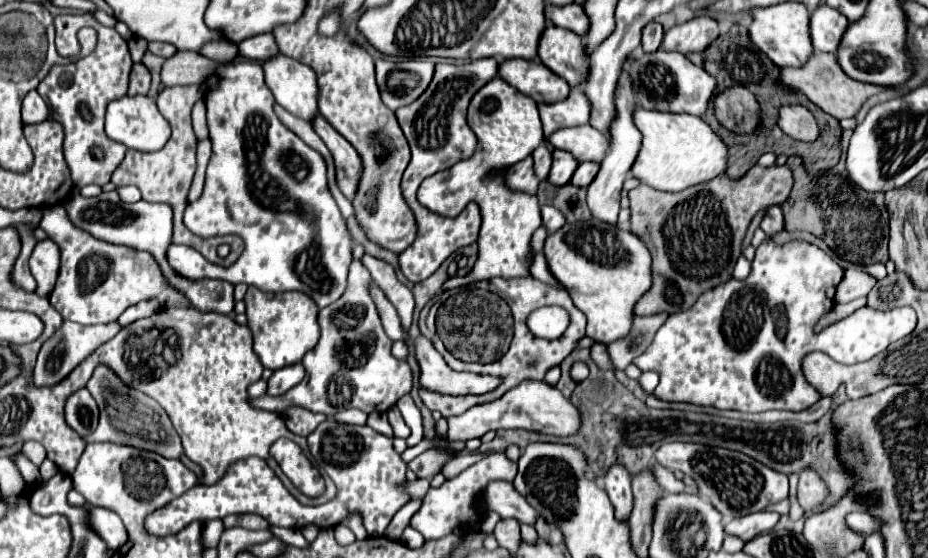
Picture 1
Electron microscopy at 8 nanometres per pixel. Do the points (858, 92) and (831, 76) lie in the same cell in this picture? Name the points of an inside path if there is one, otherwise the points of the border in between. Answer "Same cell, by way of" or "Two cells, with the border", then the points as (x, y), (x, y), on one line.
Same cell, by way of (840, 93)

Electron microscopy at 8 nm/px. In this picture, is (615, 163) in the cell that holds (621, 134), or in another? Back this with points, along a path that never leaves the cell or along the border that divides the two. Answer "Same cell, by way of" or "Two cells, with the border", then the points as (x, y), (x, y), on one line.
Same cell, by way of (623, 149)

